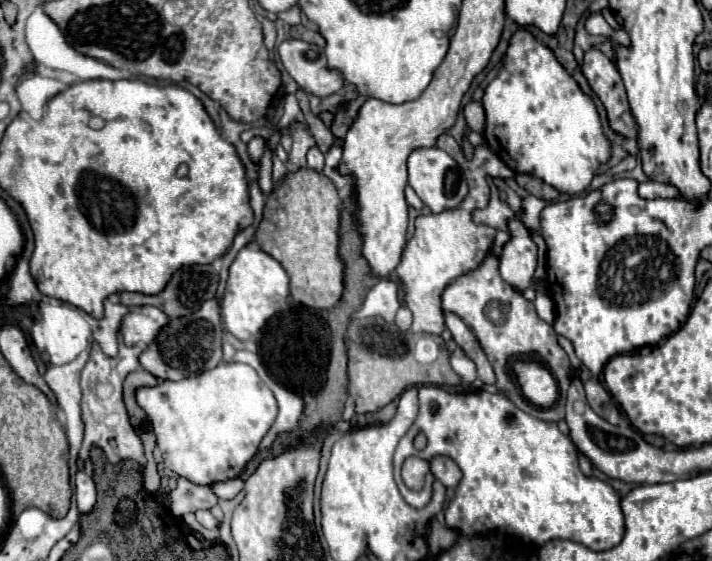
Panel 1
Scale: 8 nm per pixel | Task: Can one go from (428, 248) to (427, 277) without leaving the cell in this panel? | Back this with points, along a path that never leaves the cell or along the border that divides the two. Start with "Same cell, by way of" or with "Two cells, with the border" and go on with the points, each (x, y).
Same cell, by way of (431, 260)

